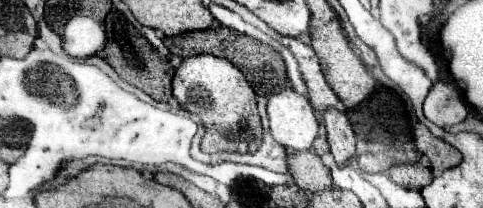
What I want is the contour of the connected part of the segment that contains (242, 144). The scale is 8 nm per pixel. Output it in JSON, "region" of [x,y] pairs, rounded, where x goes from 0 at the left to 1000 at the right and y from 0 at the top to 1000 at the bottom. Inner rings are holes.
{"region":[[[443,264],[389,274],[364,332],[356,428],[369,495],[385,534],[410,553],[427,611],[418,726],[526,736],[542,697],[542,601],[530,524],[530,457],[509,370],[476,293],[451,284]]]}

